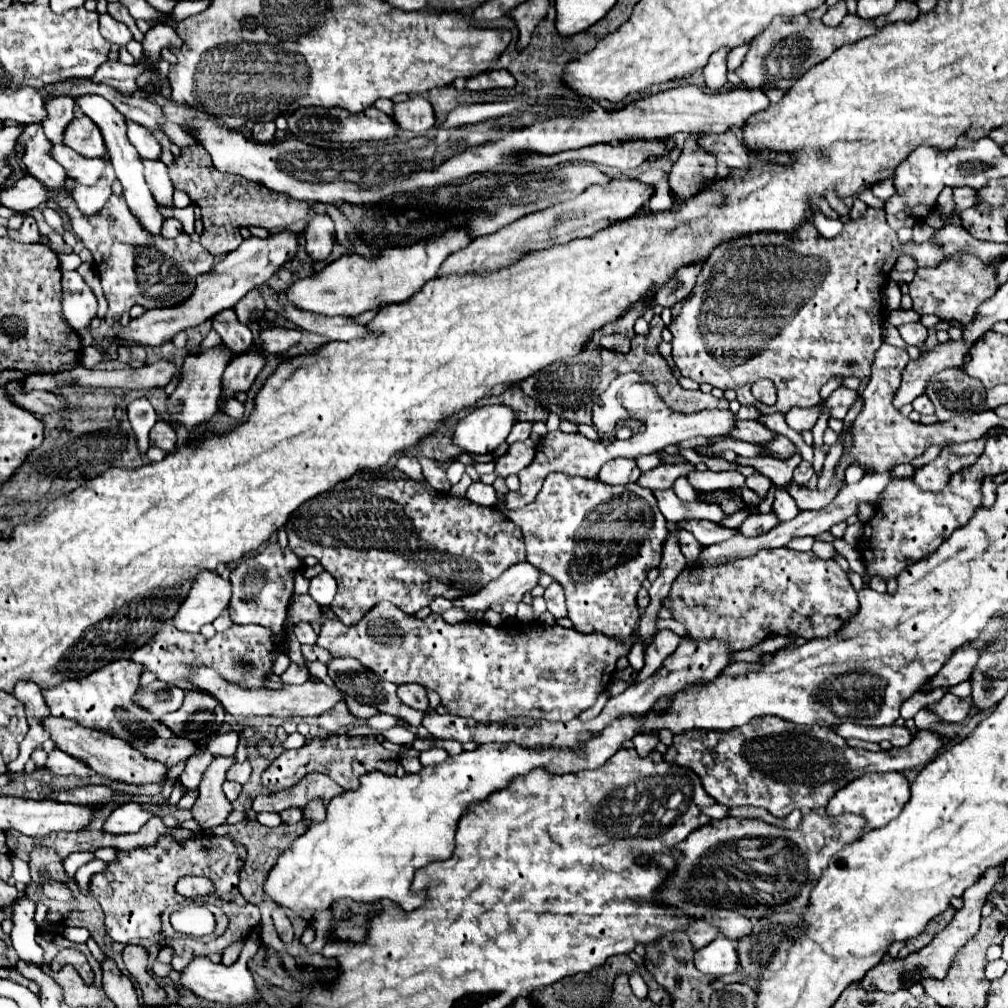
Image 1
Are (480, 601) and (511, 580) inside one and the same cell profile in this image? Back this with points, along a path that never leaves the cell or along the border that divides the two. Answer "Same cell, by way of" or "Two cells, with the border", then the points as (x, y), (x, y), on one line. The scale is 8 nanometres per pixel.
Same cell, by way of (495, 592)

